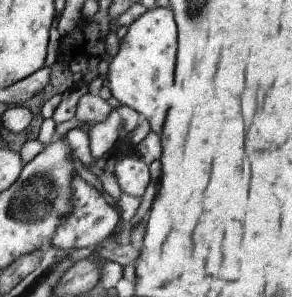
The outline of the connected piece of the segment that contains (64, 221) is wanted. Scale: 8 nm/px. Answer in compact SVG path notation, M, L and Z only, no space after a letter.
M73 173L73 177L71 177L71 197L69 197L71 209L67 211L67 215L61 217L61 223L55 227L47 246L68 253L74 249L93 247L93 245L111 235L120 215L119 211L115 210L102 194L91 185L87 185L77 173Z

